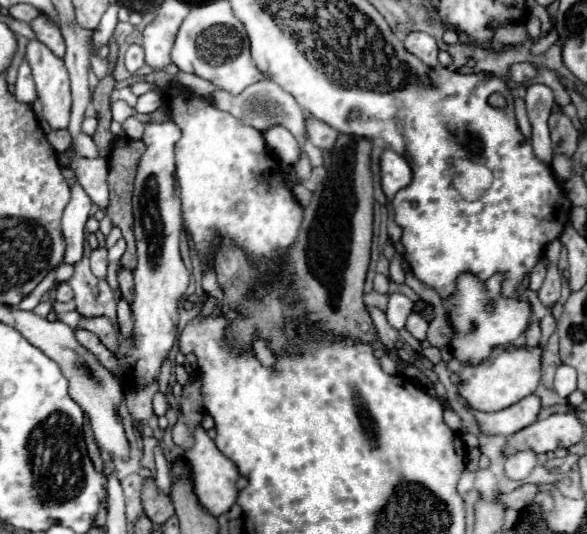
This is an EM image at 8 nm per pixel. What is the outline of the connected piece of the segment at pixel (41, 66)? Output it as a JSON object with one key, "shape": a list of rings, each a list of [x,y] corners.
{"shape":[[[28,40],[26,60],[30,60],[32,76],[42,102],[44,120],[52,130],[68,128],[70,120],[70,80],[64,60],[54,56],[40,40]]]}

